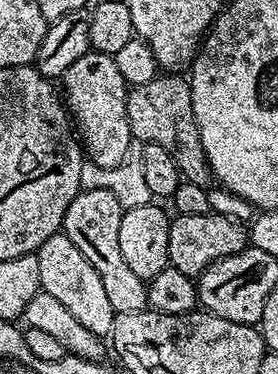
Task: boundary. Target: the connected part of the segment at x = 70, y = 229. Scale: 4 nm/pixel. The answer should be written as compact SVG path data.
M83 189L69 203L69 211L65 211L62 233L73 242L73 247L93 263L93 271L101 275L101 284L105 287L105 296L116 313L136 313L147 309L147 281L139 277L125 264L121 256L121 219L123 207L113 191Z

